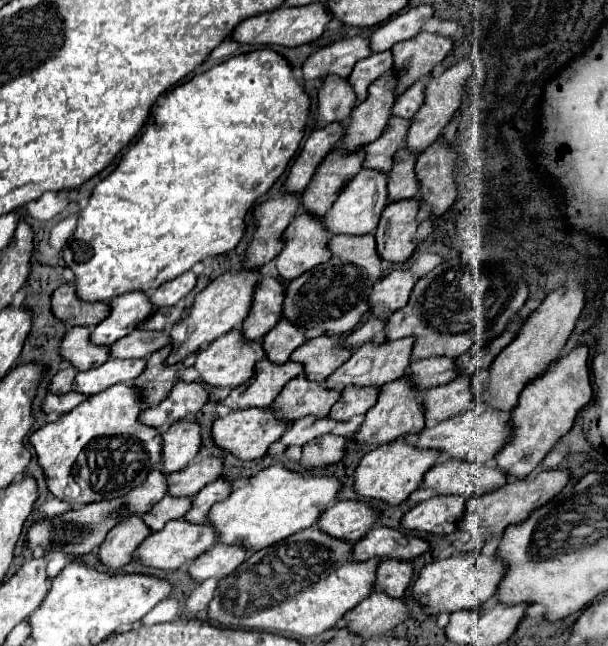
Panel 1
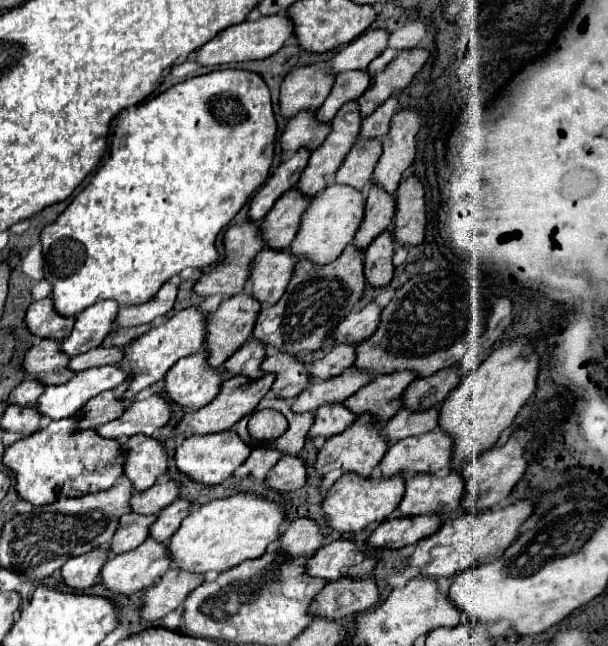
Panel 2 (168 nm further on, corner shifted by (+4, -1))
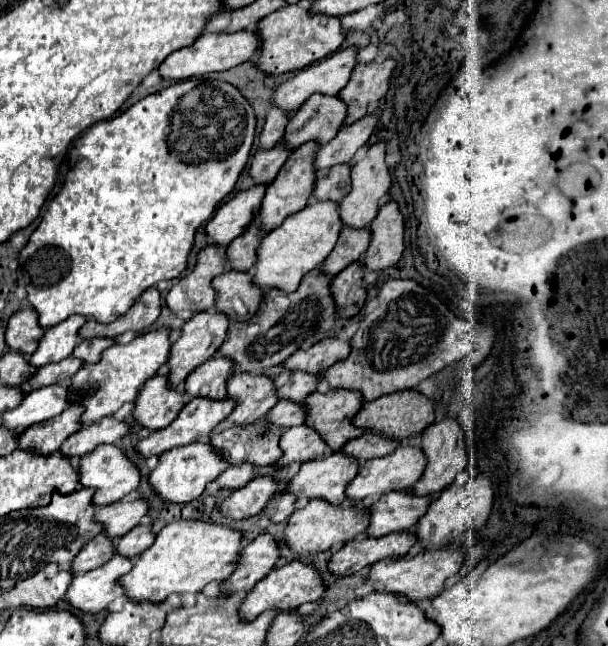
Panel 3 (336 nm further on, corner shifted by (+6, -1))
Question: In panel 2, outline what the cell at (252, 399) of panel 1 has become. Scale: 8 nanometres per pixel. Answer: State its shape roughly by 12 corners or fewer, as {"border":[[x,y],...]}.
{"border":[[275,375],[231,377],[219,397],[189,411],[179,435],[231,429],[271,391]]}

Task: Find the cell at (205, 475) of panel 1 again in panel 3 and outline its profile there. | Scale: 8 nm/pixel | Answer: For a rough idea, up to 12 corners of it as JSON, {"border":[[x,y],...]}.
{"border":[[143,499],[99,507],[93,521],[117,539],[147,515]]}

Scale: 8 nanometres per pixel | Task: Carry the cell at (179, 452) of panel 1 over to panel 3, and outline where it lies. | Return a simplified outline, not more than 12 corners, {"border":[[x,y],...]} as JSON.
{"border":[[115,445],[77,465],[93,505],[121,501],[139,487],[137,467]]}

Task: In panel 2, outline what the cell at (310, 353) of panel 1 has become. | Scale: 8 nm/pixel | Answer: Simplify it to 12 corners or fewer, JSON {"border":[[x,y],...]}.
{"border":[[287,353],[269,355],[261,369],[277,375],[271,393],[297,397],[311,381],[307,365]]}

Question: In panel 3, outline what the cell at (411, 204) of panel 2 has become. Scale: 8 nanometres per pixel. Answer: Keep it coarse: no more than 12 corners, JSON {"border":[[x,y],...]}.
{"border":[[393,201],[369,225],[371,243],[357,259],[369,271],[403,253],[403,217]]}

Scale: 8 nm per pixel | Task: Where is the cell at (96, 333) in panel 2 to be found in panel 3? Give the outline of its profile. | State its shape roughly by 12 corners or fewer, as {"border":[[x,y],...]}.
{"border":[[69,317],[49,327],[29,365],[63,361],[81,341],[85,317]]}

